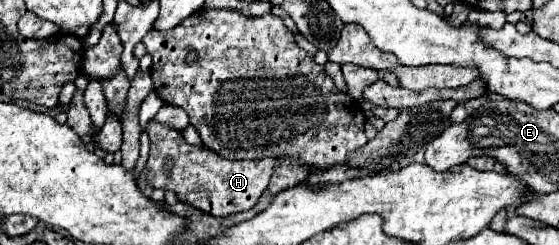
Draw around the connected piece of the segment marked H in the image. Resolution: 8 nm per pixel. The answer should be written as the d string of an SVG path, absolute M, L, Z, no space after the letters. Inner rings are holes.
M159 122L147 124L147 134L151 142L151 152L147 160L149 182L153 188L173 190L181 202L193 204L195 208L209 212L213 216L231 216L243 210L249 210L265 192L271 172L275 170L275 160L225 160L219 154L207 150L205 146L191 146L183 140L181 134L163 126ZM171 158L171 174L163 172L163 162Z

